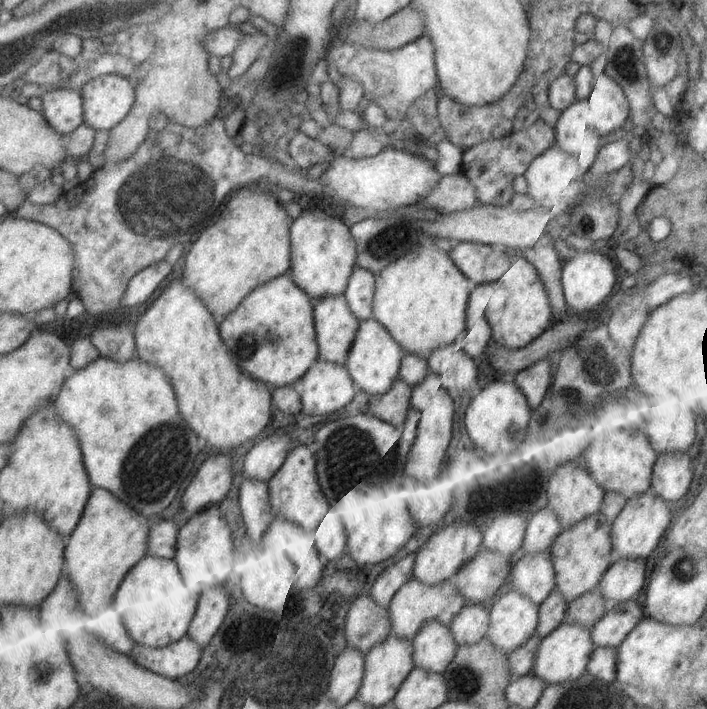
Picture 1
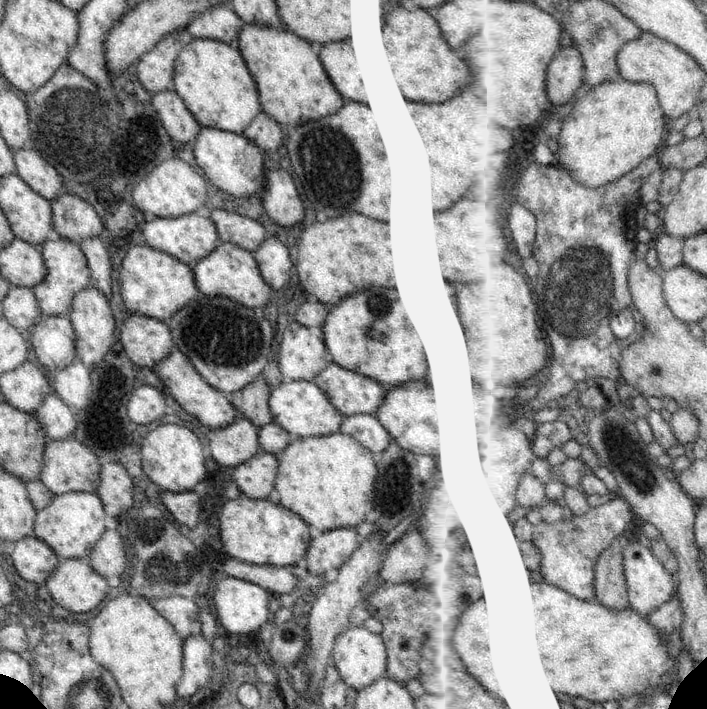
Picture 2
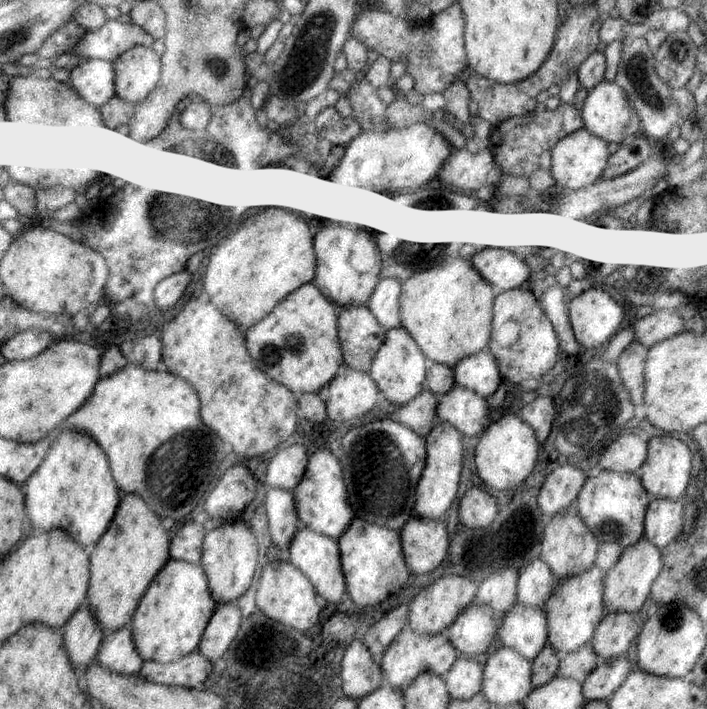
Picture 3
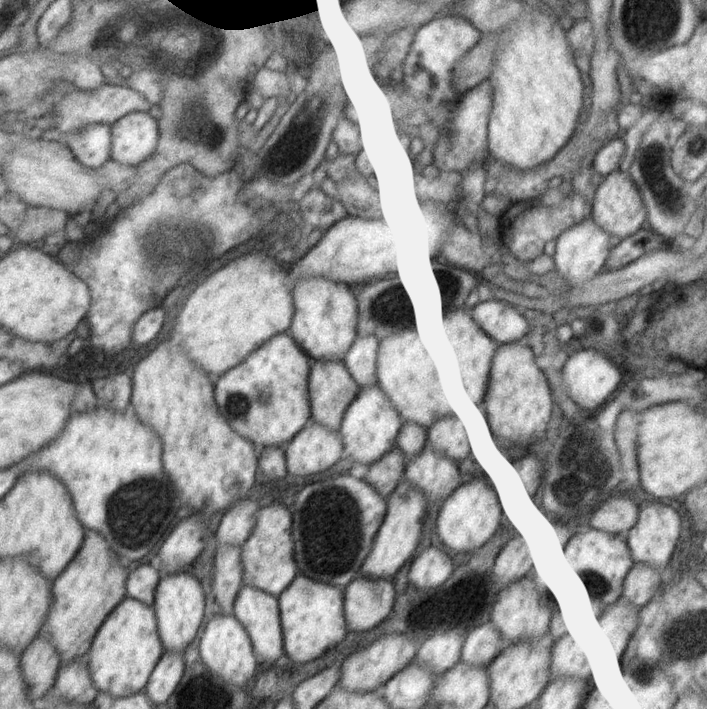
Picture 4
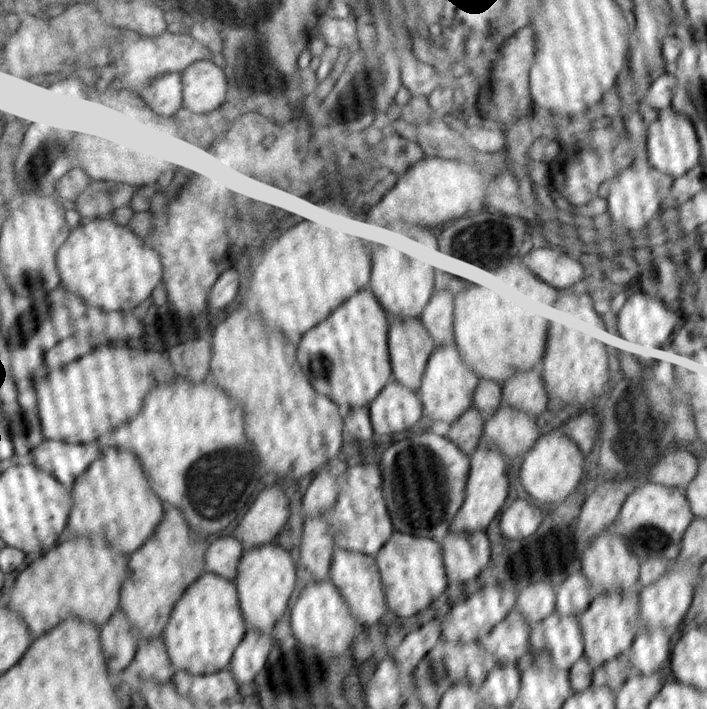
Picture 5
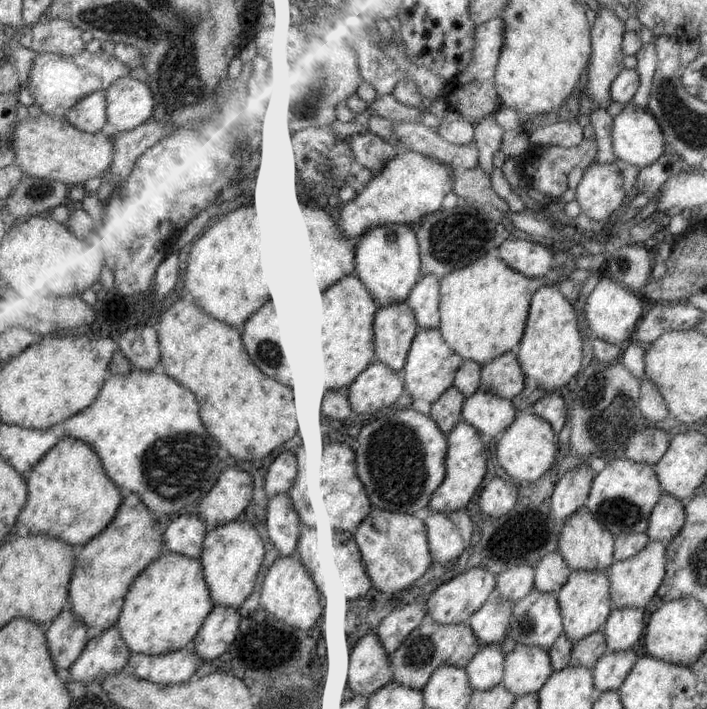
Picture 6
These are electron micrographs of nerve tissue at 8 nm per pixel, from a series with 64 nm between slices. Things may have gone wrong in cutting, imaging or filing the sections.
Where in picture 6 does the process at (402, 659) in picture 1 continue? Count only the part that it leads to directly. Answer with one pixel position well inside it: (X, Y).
(393, 707)

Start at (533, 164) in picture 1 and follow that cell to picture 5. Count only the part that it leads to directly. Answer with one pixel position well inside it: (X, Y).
(635, 195)

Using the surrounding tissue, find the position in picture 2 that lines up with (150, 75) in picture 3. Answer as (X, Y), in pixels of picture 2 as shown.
(678, 305)

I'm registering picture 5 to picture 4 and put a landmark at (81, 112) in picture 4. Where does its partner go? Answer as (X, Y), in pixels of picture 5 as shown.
(148, 60)

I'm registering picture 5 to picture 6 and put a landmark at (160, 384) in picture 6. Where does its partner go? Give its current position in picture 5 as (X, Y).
(207, 399)

